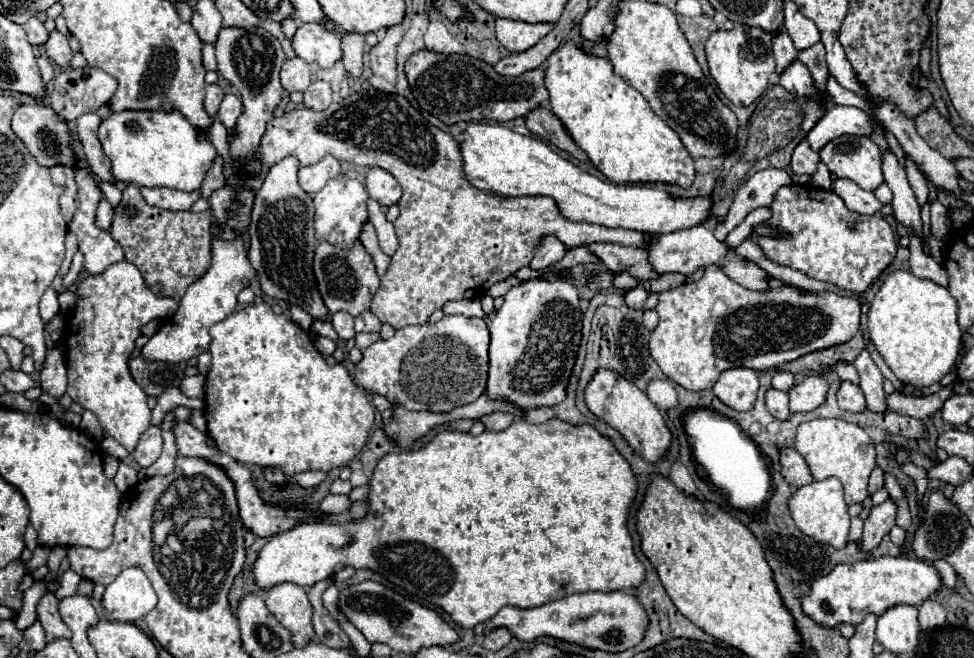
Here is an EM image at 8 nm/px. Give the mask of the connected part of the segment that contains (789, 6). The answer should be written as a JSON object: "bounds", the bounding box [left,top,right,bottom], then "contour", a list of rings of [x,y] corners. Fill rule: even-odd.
{"bounds":[784,1,820,51],"contour":[[[788,1],[784,7],[784,29],[790,35],[790,39],[794,41],[794,47],[798,51],[812,47],[814,43],[820,41],[820,33],[818,27],[814,25],[814,21],[810,21],[808,17],[804,17],[794,1]]]}

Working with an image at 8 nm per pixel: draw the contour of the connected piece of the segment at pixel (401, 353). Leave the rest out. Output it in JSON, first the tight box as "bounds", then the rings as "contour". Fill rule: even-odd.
{"bounds":[354,315,490,413],"contour":[[[446,315],[438,323],[408,325],[386,341],[378,339],[364,351],[354,375],[358,385],[368,393],[384,395],[394,405],[404,405],[410,411],[448,413],[484,395],[488,343],[490,333],[484,319]],[[462,355],[466,359],[462,359]]]}

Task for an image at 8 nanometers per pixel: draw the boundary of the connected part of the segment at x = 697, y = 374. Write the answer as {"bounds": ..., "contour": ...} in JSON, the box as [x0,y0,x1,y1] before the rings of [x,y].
{"bounds":[650,267,860,391],"contour":[[[708,267],[704,277],[696,283],[684,283],[672,291],[662,291],[658,293],[658,305],[656,305],[656,311],[660,315],[660,323],[658,327],[652,331],[650,335],[650,353],[654,357],[654,361],[658,363],[658,367],[662,369],[664,375],[668,375],[674,383],[678,383],[680,387],[684,389],[690,389],[690,391],[702,391],[702,389],[710,389],[716,379],[720,377],[722,371],[726,369],[734,369],[734,367],[748,367],[748,369],[772,369],[784,361],[794,361],[806,353],[812,353],[812,351],[818,351],[818,349],[826,349],[826,347],[832,347],[832,345],[840,345],[840,343],[846,343],[854,337],[854,333],[858,331],[860,327],[860,301],[858,299],[850,299],[850,297],[840,297],[836,293],[828,293],[828,291],[822,291],[822,293],[800,293],[798,289],[794,287],[786,287],[782,281],[778,279],[772,279],[770,281],[770,289],[760,293],[760,291],[750,291],[742,285],[738,285],[736,281],[732,281],[728,275],[724,275],[724,271],[720,271],[718,267]]]}

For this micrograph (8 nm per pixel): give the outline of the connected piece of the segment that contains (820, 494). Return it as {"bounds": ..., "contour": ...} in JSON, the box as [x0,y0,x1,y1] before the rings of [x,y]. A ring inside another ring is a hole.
{"bounds":[788,477,850,549],"contour":[[[828,477],[822,481],[812,481],[810,485],[800,487],[792,499],[788,501],[792,519],[796,519],[796,527],[804,531],[806,535],[814,537],[820,543],[828,543],[836,549],[846,547],[848,543],[848,529],[850,529],[850,515],[848,515],[848,505],[844,501],[844,491],[842,483],[836,477]]]}

